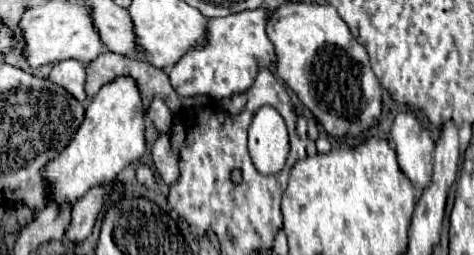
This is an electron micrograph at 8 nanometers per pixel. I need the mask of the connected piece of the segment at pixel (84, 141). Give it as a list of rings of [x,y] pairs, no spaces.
[[[120,76],[104,84],[88,104],[86,118],[74,140],[44,168],[44,178],[54,184],[52,200],[76,202],[92,186],[112,182],[124,166],[140,160],[146,152],[144,118],[142,94],[134,78]]]

